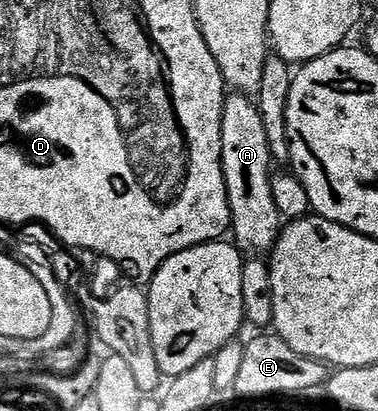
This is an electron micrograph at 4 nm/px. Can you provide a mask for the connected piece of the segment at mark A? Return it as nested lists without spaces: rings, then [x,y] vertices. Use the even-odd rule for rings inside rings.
[[[229,93],[222,108],[222,168],[232,213],[230,234],[241,251],[256,256],[264,256],[271,251],[282,229],[278,204],[274,204],[272,166],[274,159],[270,140],[266,140],[266,127],[262,125],[259,106],[249,95]]]

